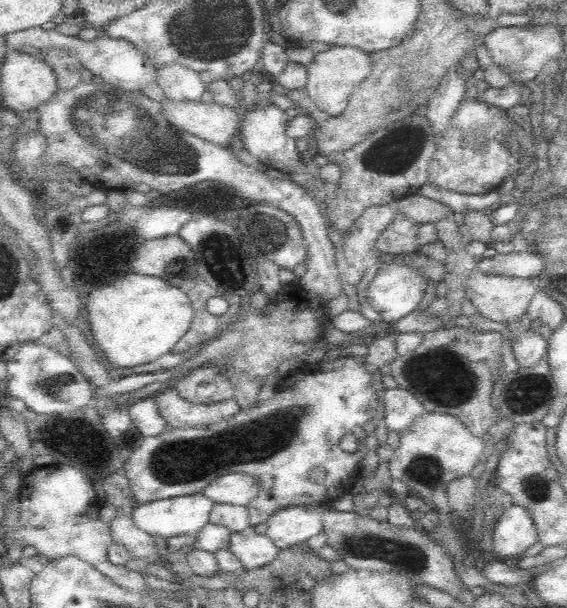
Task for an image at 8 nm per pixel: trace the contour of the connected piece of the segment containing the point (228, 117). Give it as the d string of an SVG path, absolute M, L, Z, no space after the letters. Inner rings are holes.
M213 100L162 101L162 110L168 122L178 130L193 134L220 146L228 147L240 127L243 111L227 107Z

